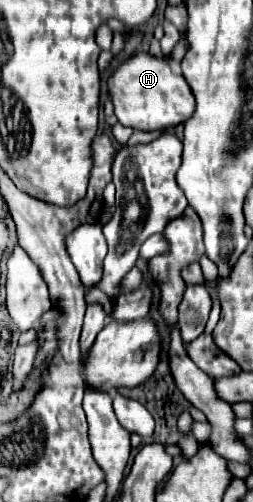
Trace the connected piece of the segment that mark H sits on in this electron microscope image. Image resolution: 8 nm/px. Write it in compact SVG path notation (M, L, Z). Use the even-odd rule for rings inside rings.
M145 52L129 58L111 74L109 92L113 96L115 116L119 122L135 130L167 130L187 122L195 114L195 98L185 78L175 74L169 62Z

